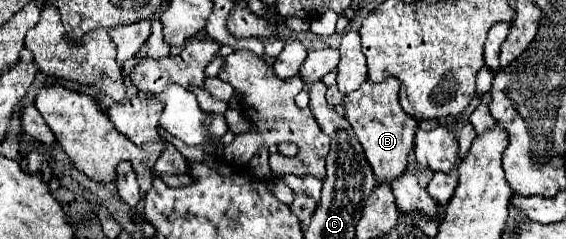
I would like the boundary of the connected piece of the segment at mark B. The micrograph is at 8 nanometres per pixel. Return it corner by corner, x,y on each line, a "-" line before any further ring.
385,79
383,83
365,81
357,91
345,95
343,107
345,107
345,119
353,125
353,131
363,145
365,157
369,165
373,167
373,173
379,183
389,183
391,179
399,177
407,167
407,155
413,151
413,135
417,133
417,121
405,111
401,111
399,105
399,79

